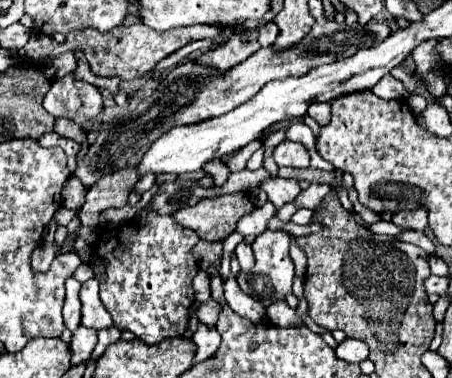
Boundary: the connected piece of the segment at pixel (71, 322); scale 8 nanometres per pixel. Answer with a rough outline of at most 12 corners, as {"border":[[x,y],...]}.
{"border":[[74,277],[65,282],[63,321],[69,331],[79,327],[81,283]]}

